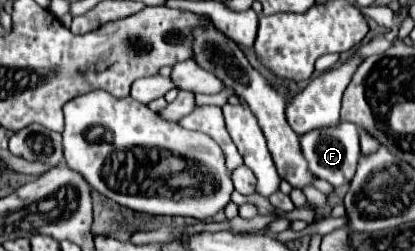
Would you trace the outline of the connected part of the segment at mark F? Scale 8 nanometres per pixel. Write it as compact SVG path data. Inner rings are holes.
M342 122L338 128L314 130L300 136L302 154L308 160L308 168L316 178L328 180L332 186L344 186L352 182L356 174L356 164L360 160L360 144L358 144L358 126L352 122Z

